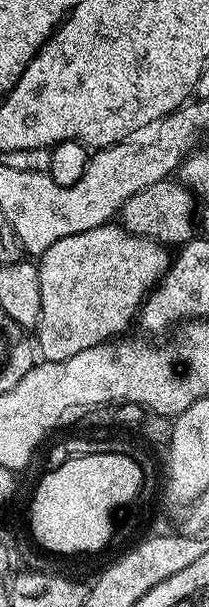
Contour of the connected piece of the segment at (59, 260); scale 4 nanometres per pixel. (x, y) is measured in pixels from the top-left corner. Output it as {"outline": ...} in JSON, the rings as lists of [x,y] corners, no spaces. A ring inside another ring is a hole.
{"outline":[[[108,222],[93,230],[61,238],[61,242],[53,242],[53,246],[49,246],[49,250],[38,257],[37,263],[41,278],[37,352],[43,360],[61,362],[65,358],[73,358],[73,354],[81,354],[81,350],[89,350],[122,337],[126,333],[123,331],[136,323],[139,310],[151,289],[167,273],[171,256],[160,241],[150,240],[147,236],[134,236],[118,223]]]}

